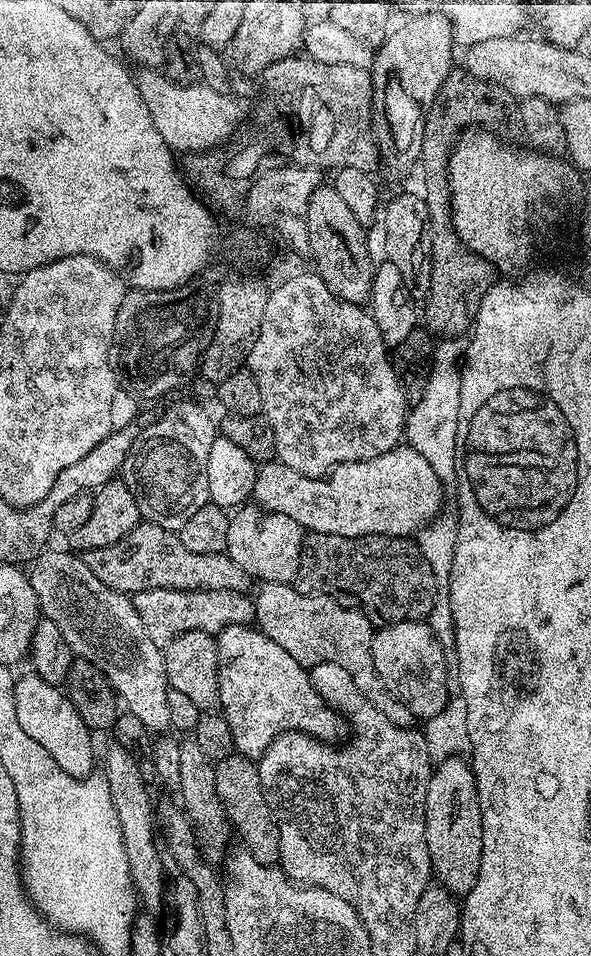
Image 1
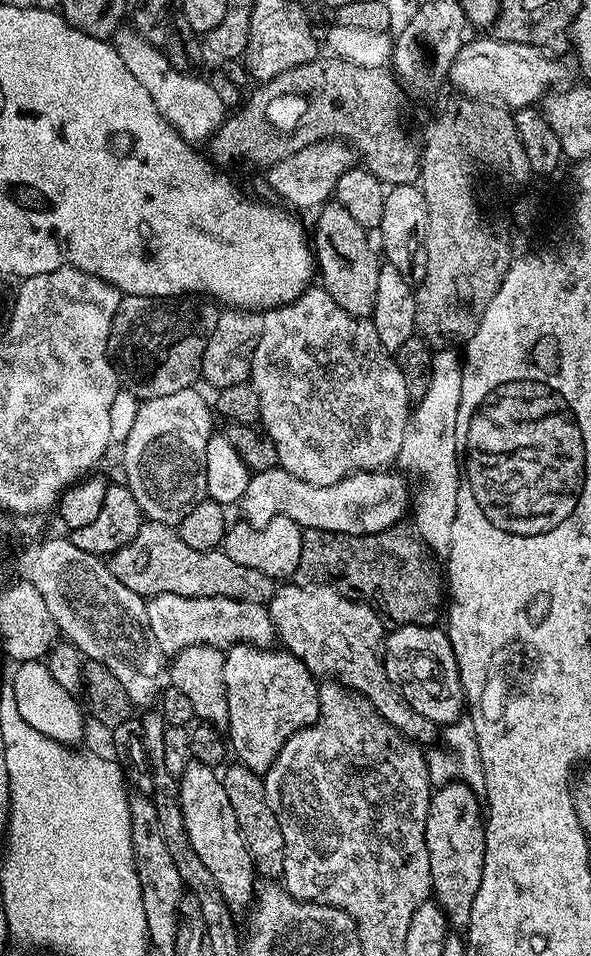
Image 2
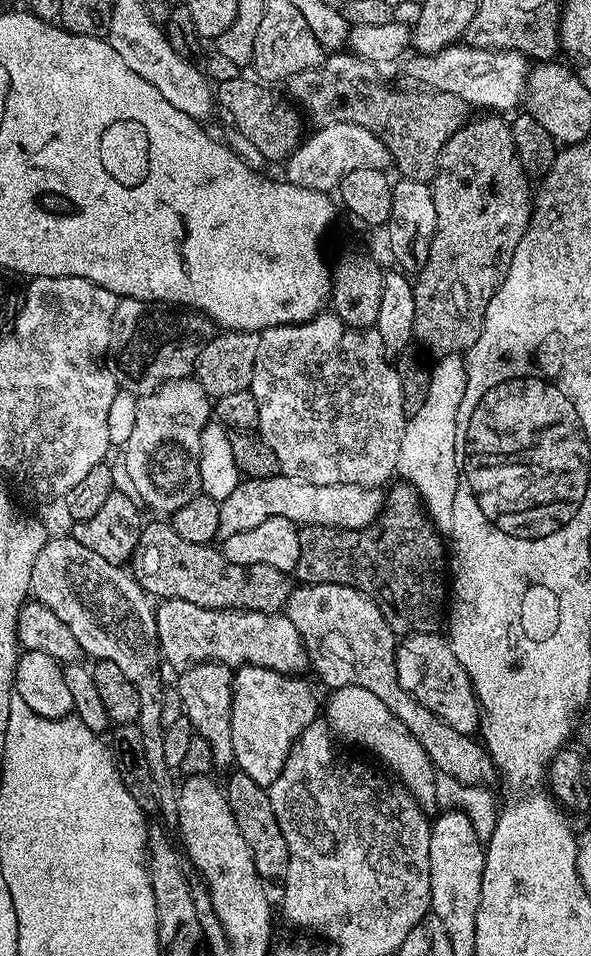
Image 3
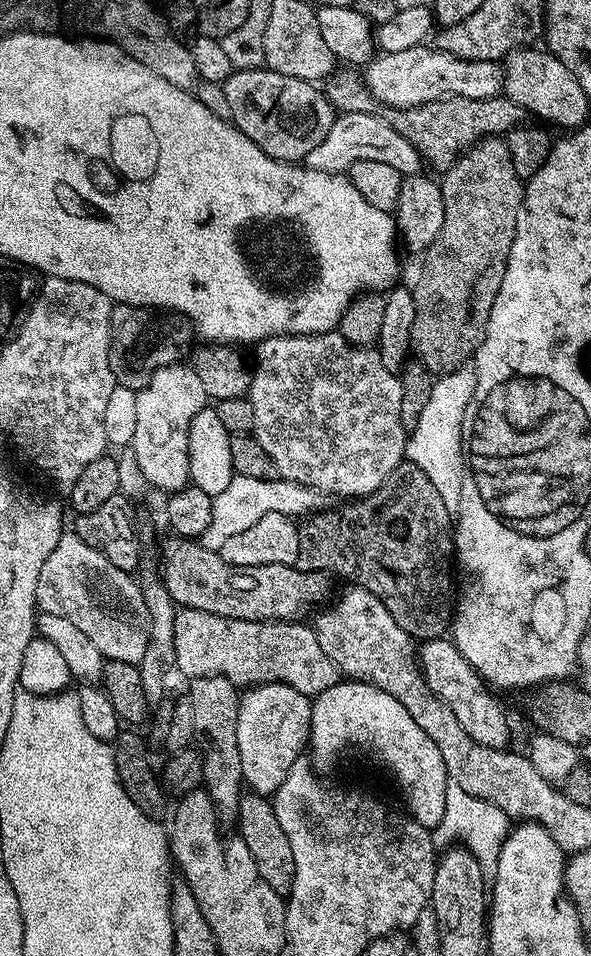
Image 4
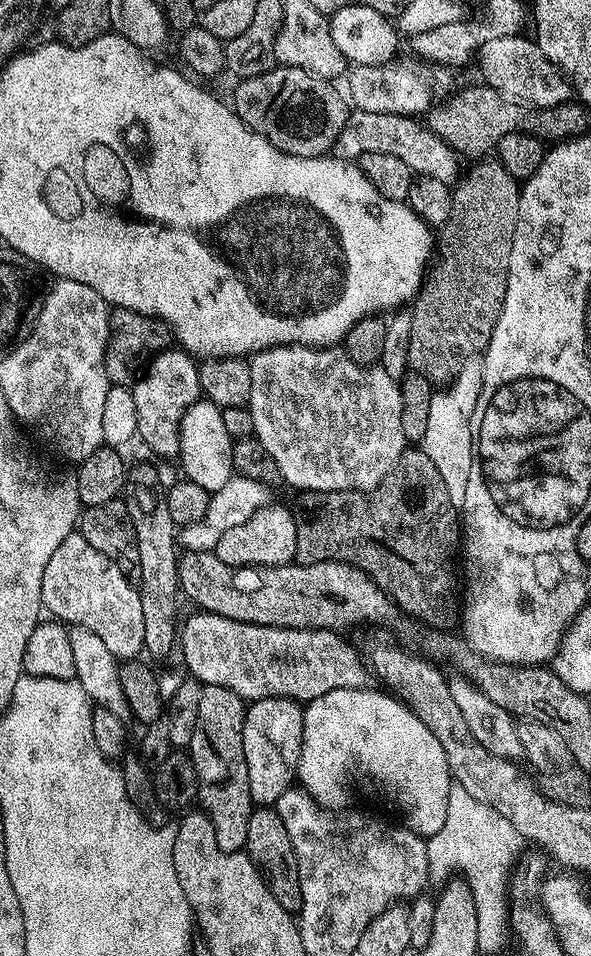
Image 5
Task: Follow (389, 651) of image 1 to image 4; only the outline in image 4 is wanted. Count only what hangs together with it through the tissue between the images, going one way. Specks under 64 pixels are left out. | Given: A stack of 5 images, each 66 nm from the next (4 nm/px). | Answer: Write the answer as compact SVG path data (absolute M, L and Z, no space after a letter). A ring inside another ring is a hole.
M451 639L425 640L418 648L418 667L424 673L424 681L430 686L430 690L450 710L454 710L454 718L458 718L458 726L474 738L474 742L482 742L482 746L491 748L509 747L508 739L512 732L508 729L508 718L504 714L504 708L496 701L497 693L481 678L462 658L462 654L456 649Z

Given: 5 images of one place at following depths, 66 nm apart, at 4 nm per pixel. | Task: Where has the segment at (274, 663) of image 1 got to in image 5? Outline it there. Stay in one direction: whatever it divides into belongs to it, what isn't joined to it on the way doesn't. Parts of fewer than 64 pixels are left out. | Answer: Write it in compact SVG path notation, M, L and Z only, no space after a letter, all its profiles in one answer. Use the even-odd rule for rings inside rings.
M285 696L253 700L247 705L242 726L242 751L246 754L246 771L250 778L253 805L272 806L297 779L296 764L302 754L301 701Z

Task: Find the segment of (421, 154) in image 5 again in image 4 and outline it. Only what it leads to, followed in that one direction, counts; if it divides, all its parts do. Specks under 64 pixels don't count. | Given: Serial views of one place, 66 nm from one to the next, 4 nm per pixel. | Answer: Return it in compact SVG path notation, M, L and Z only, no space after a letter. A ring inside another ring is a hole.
M340 112L334 126L330 126L330 134L310 150L307 167L323 172L347 173L354 162L386 162L386 166L394 166L401 177L415 176L421 171L422 157L405 136L397 130L391 119L383 120L370 112Z

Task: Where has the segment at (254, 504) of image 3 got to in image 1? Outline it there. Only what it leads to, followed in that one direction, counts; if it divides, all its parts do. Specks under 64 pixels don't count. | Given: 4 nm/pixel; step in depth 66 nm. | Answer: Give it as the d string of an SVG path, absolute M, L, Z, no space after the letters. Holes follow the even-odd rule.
M397 446L378 458L340 464L326 478L303 476L279 462L261 463L251 499L266 512L294 518L308 532L412 538L440 515L444 492L446 486L434 474L434 466L418 450Z

